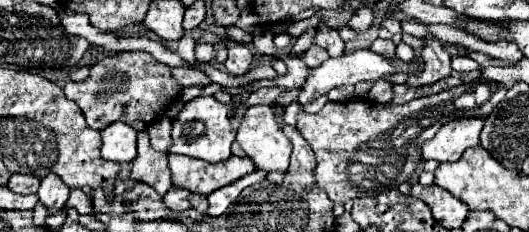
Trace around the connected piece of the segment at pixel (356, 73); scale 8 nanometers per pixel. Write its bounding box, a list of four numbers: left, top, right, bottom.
[298,50,410,105]

